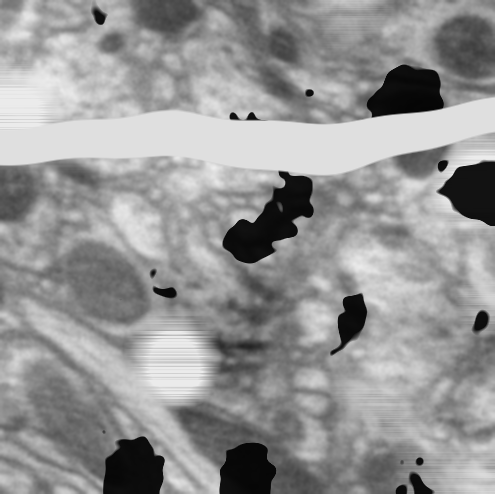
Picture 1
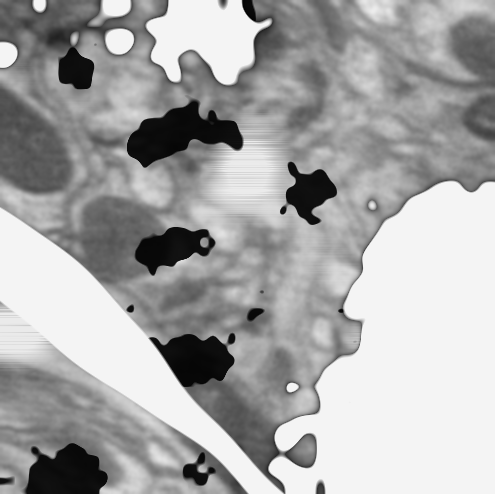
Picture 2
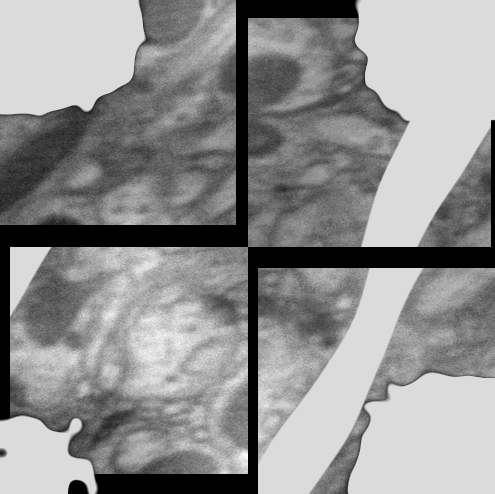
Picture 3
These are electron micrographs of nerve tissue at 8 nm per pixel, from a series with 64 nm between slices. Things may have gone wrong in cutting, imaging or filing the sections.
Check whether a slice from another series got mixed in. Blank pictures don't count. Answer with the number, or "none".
none

